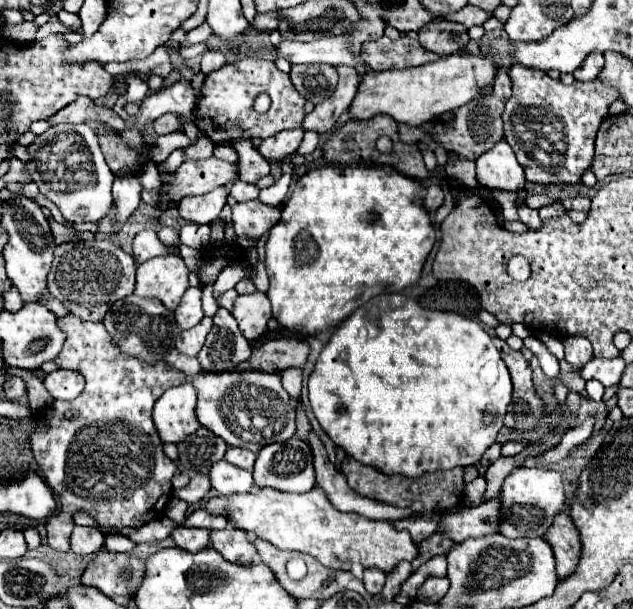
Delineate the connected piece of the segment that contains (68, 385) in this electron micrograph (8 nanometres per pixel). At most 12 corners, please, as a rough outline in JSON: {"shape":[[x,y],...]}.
{"shape":[[70,370],[46,374],[52,398],[72,400],[84,378]]}

